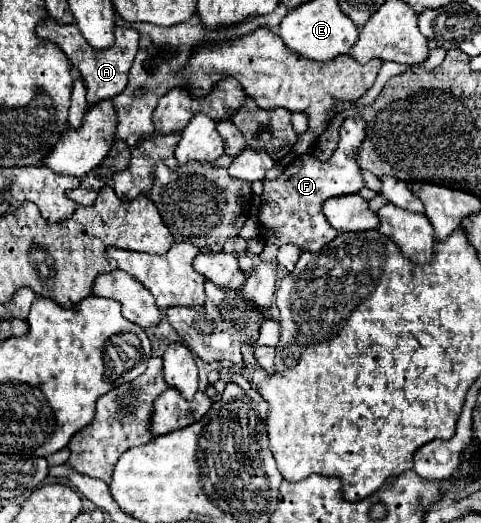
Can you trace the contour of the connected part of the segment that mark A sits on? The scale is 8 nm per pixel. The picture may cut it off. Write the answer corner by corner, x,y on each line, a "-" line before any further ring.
47,17
43,23
37,25
37,35
41,39
49,39
61,47
61,51
67,55
67,59
81,71
81,77
87,87
87,103
95,105
103,99
109,99
113,95
119,95
127,85
127,73
131,69
131,63
135,59
137,47
139,47
139,33
115,27
115,43
109,49
95,49
91,47
79,33
79,27
75,23
57,23
53,17

